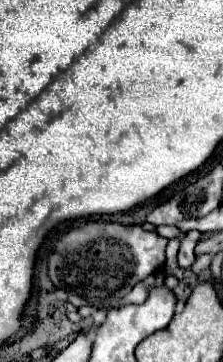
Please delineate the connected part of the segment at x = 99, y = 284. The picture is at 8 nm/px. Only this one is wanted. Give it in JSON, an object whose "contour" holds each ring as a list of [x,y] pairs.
{"contour":[[[88,221],[82,227],[70,229],[56,241],[54,253],[48,257],[48,275],[56,289],[70,297],[68,301],[72,305],[110,307],[112,301],[122,299],[136,281],[164,267],[166,245],[166,237],[138,225],[124,227],[120,223]]]}

